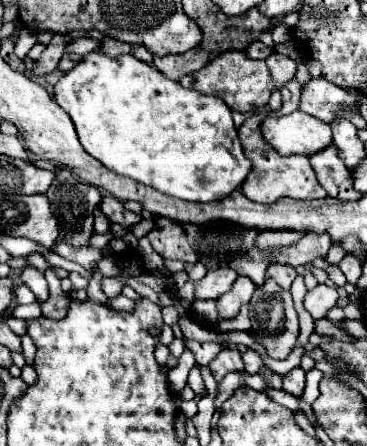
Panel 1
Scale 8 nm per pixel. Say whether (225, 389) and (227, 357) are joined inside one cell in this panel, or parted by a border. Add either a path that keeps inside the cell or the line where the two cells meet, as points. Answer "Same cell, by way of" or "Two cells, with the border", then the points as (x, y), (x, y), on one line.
Two cells, with the border (218, 382), (221, 382), (222, 378), (225, 378), (226, 374), (229, 374), (230, 372), (242, 373)

